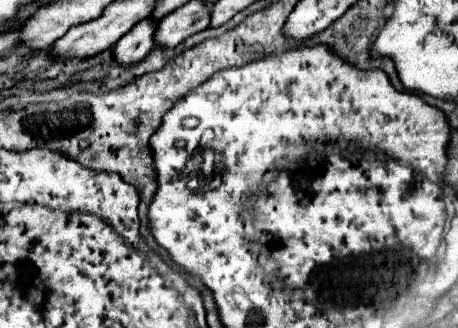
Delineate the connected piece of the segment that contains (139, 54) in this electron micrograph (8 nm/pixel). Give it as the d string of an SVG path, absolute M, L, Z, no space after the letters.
M139 20L119 42L113 46L113 58L119 64L135 64L155 48L155 28L157 20Z

